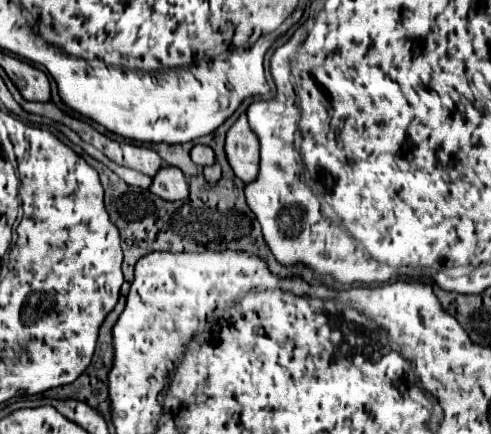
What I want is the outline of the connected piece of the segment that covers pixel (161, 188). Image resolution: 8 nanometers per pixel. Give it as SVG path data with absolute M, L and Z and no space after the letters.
M162 165L158 173L152 177L150 191L166 201L178 201L188 197L188 183L178 167Z

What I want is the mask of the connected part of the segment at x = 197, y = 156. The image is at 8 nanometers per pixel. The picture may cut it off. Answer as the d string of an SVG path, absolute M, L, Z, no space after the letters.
M194 145L192 151L190 151L190 157L192 161L198 165L198 167L204 167L204 165L212 165L214 163L214 151L206 145Z

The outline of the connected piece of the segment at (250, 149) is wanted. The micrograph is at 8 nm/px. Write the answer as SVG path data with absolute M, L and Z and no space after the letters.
M244 113L228 129L224 151L226 151L226 159L228 159L230 167L234 169L236 177L240 177L244 183L250 183L252 179L256 179L258 139L256 139L256 135L252 135L252 129L248 127Z

